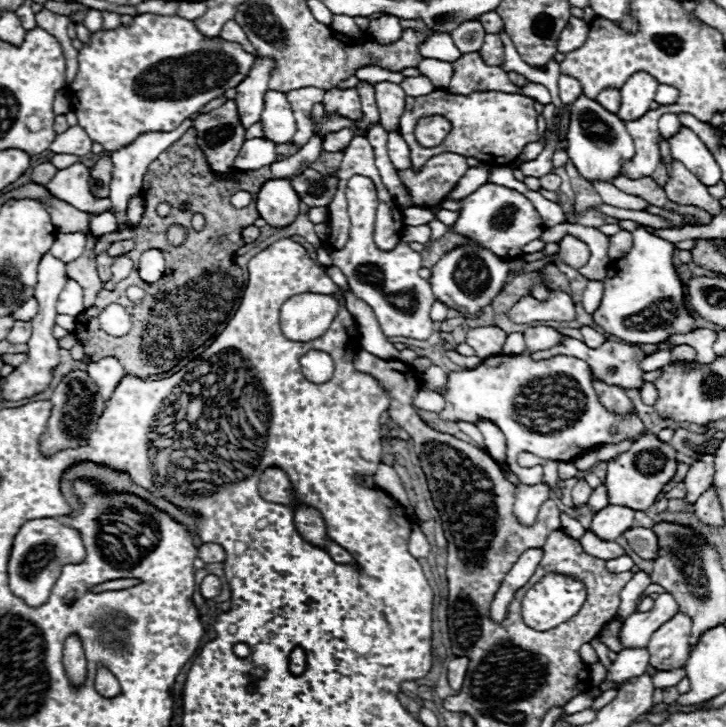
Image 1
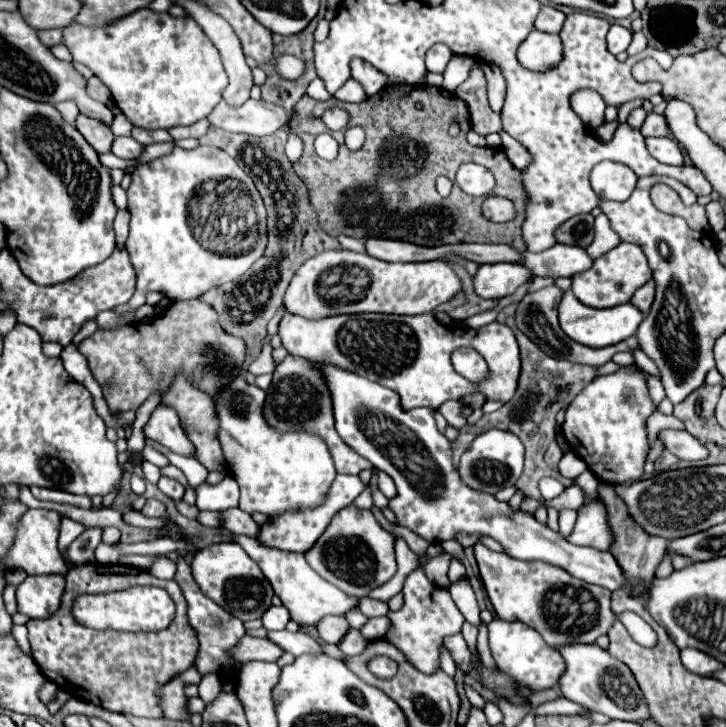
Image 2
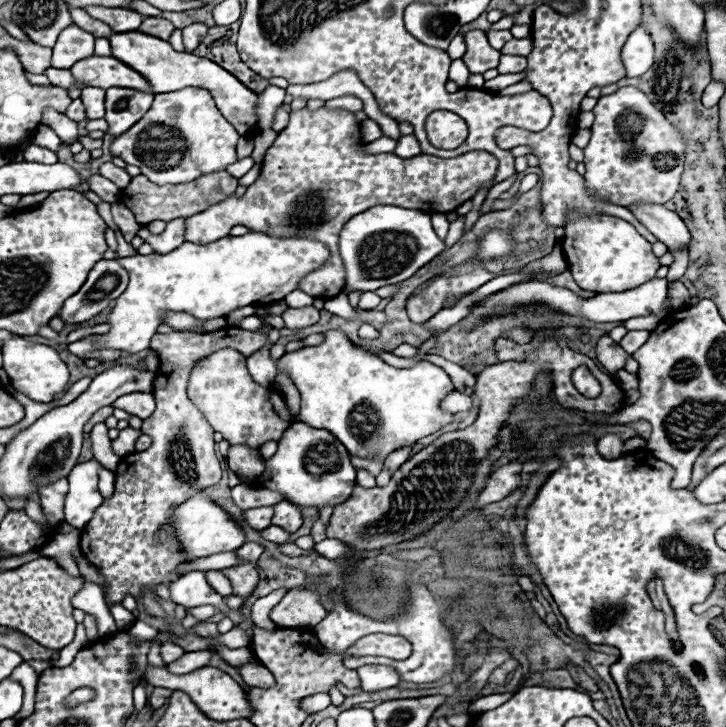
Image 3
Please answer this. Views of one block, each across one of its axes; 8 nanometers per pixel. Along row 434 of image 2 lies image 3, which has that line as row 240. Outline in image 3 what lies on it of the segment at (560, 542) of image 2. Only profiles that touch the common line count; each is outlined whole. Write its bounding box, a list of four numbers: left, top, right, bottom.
[340,206,446,292]

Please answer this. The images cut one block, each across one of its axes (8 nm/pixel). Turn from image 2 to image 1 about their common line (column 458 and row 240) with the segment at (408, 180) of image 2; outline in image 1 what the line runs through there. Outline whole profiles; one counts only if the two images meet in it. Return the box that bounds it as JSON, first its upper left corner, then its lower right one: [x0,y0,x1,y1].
[74,128,272,376]

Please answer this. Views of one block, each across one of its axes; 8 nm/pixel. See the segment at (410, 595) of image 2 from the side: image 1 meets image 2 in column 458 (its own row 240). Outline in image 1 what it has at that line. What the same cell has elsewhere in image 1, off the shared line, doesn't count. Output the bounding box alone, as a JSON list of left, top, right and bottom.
[608,230,632,260]

